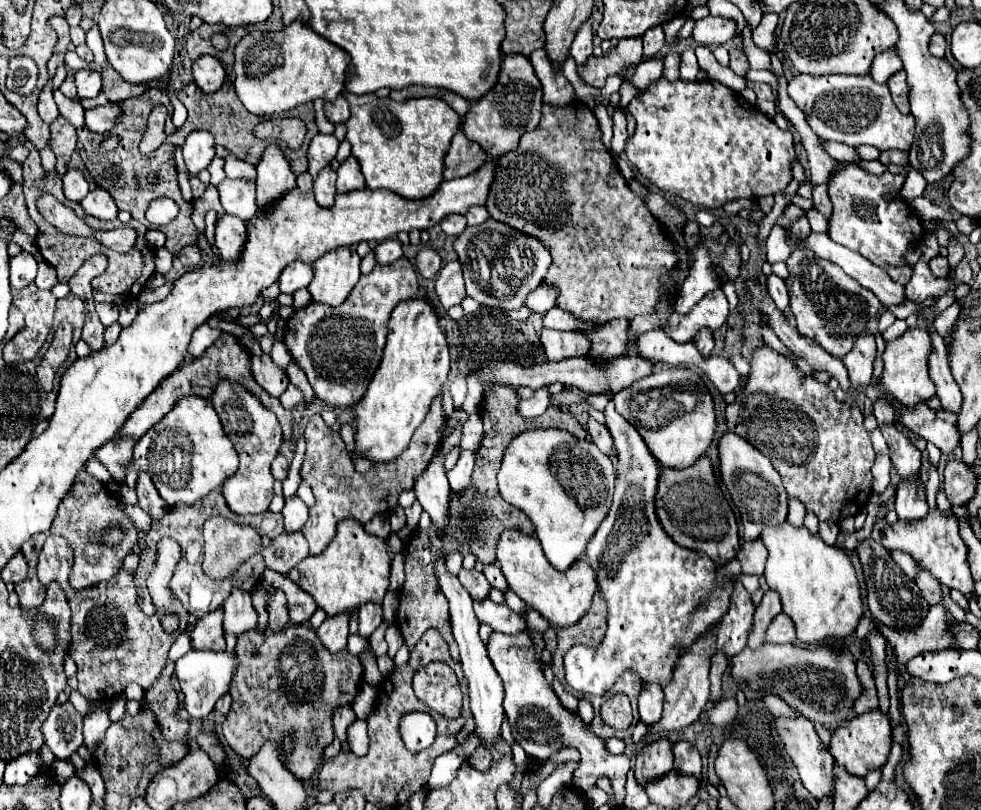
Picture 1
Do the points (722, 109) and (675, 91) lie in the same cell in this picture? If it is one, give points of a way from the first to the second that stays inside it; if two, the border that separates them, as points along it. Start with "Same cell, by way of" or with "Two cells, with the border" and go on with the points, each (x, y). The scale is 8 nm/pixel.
Same cell, by way of (693, 113)

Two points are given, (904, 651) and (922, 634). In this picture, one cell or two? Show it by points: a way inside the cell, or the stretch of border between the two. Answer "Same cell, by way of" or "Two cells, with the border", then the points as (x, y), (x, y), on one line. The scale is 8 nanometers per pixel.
Same cell, by way of (914, 644)

